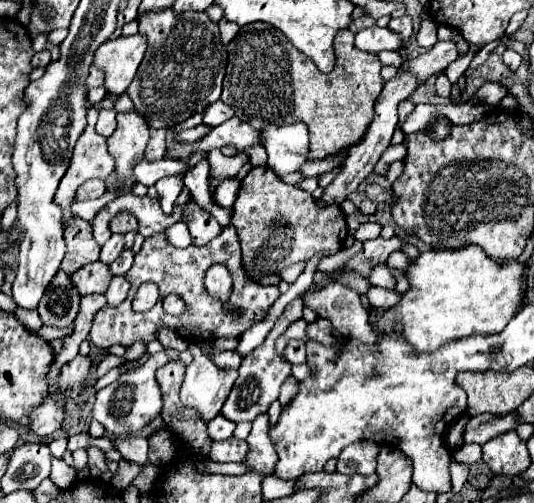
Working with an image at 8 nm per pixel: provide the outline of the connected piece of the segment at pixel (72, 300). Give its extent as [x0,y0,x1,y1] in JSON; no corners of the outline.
[37,270,79,330]

